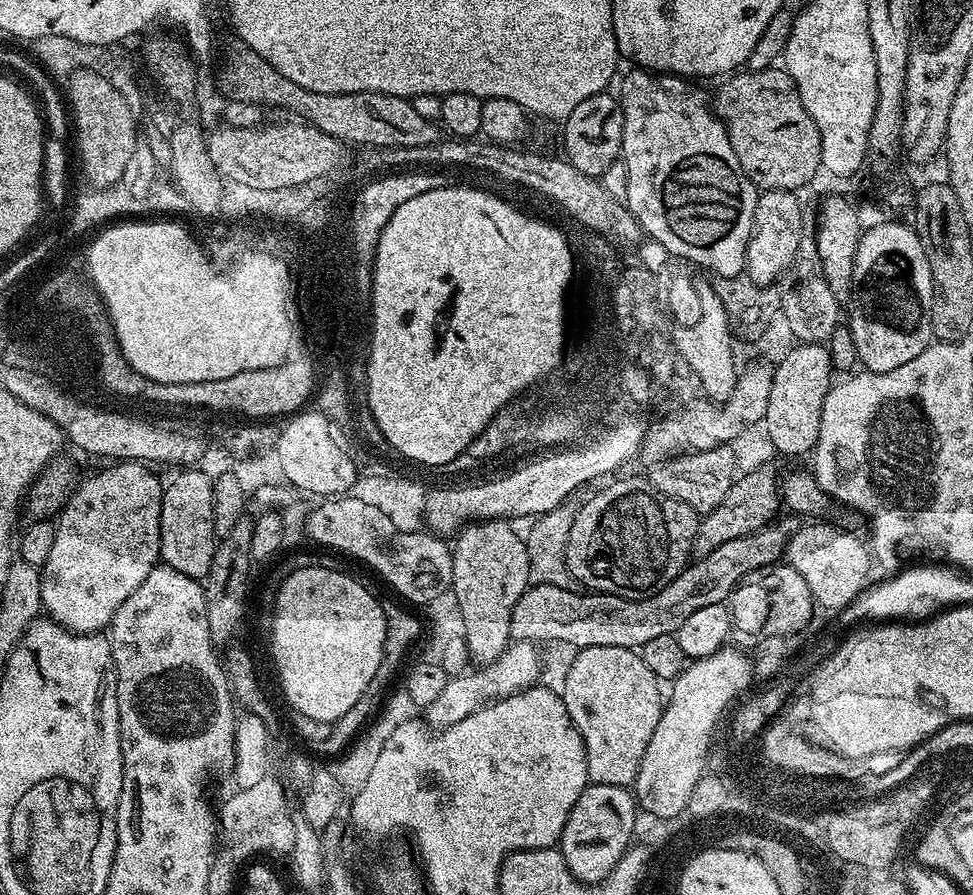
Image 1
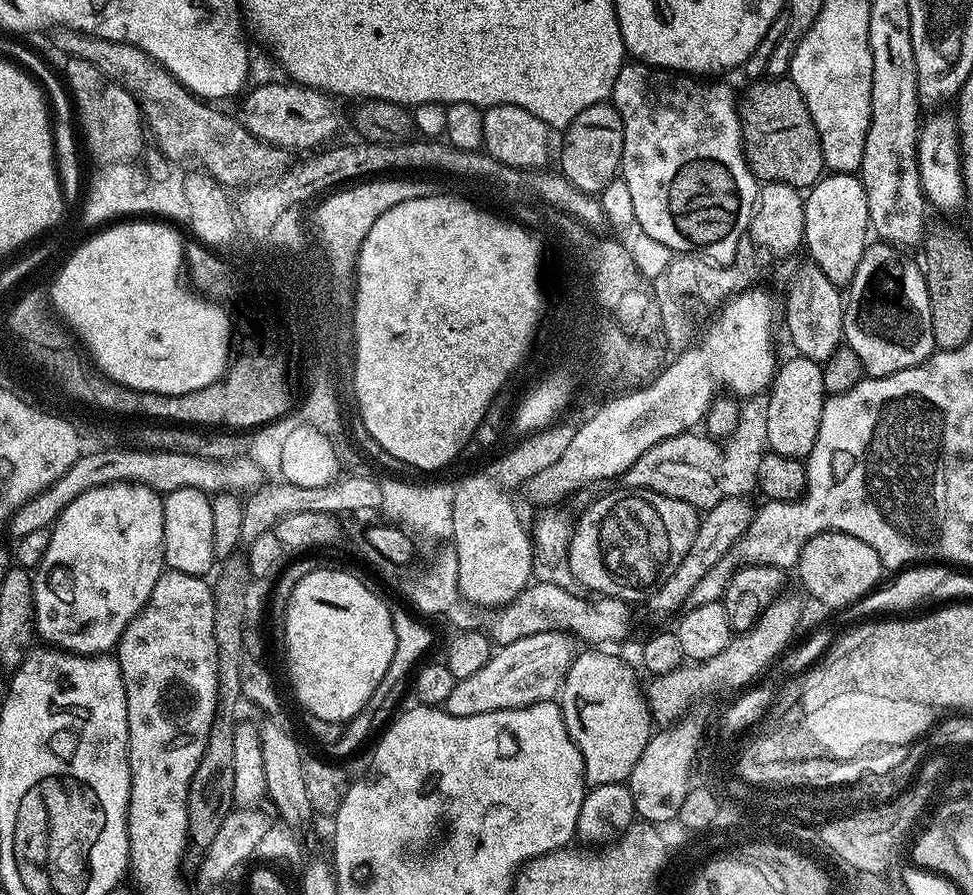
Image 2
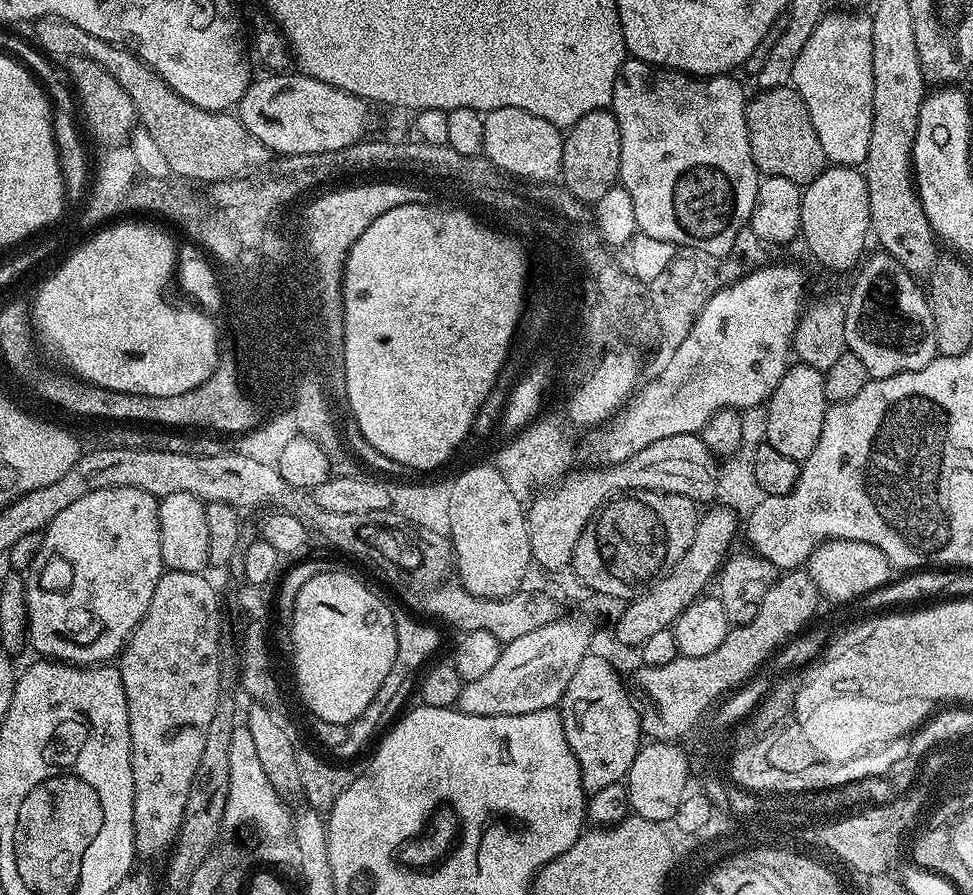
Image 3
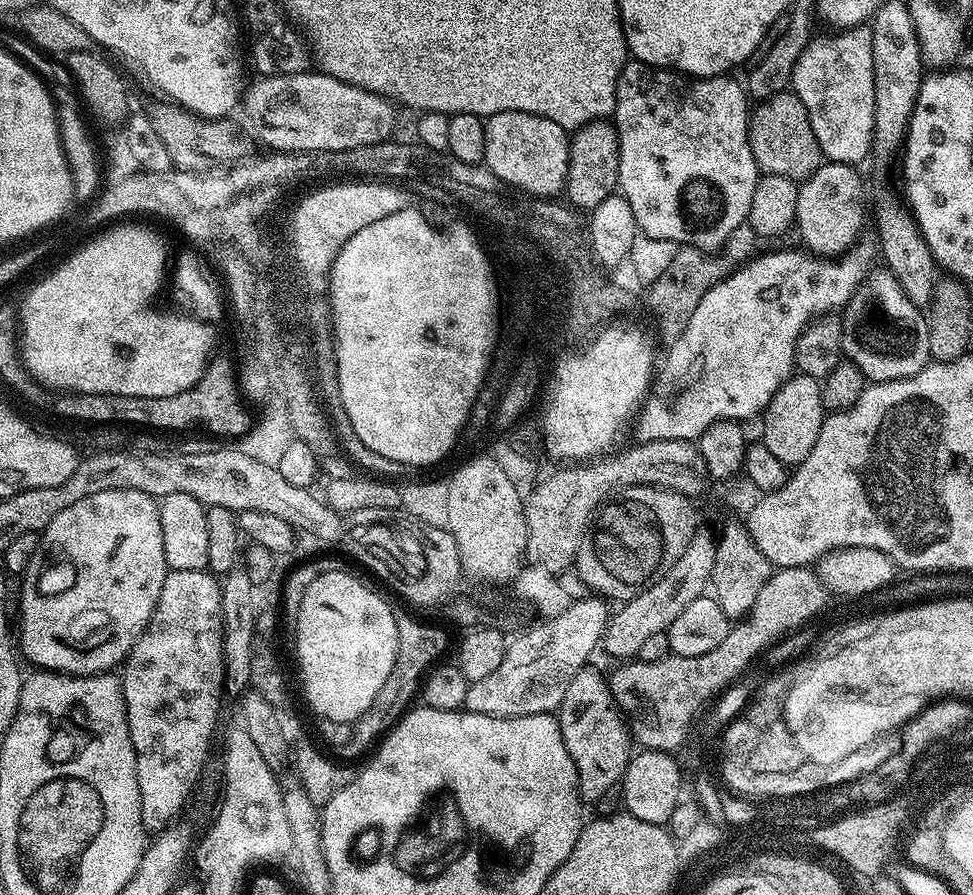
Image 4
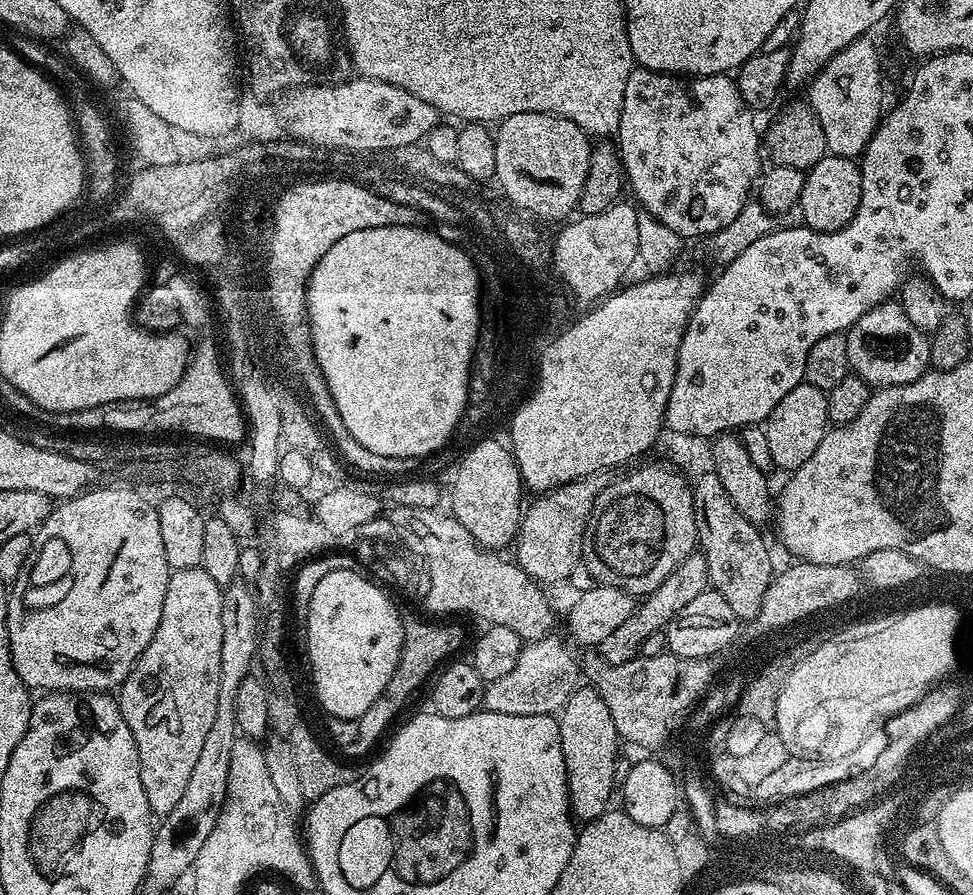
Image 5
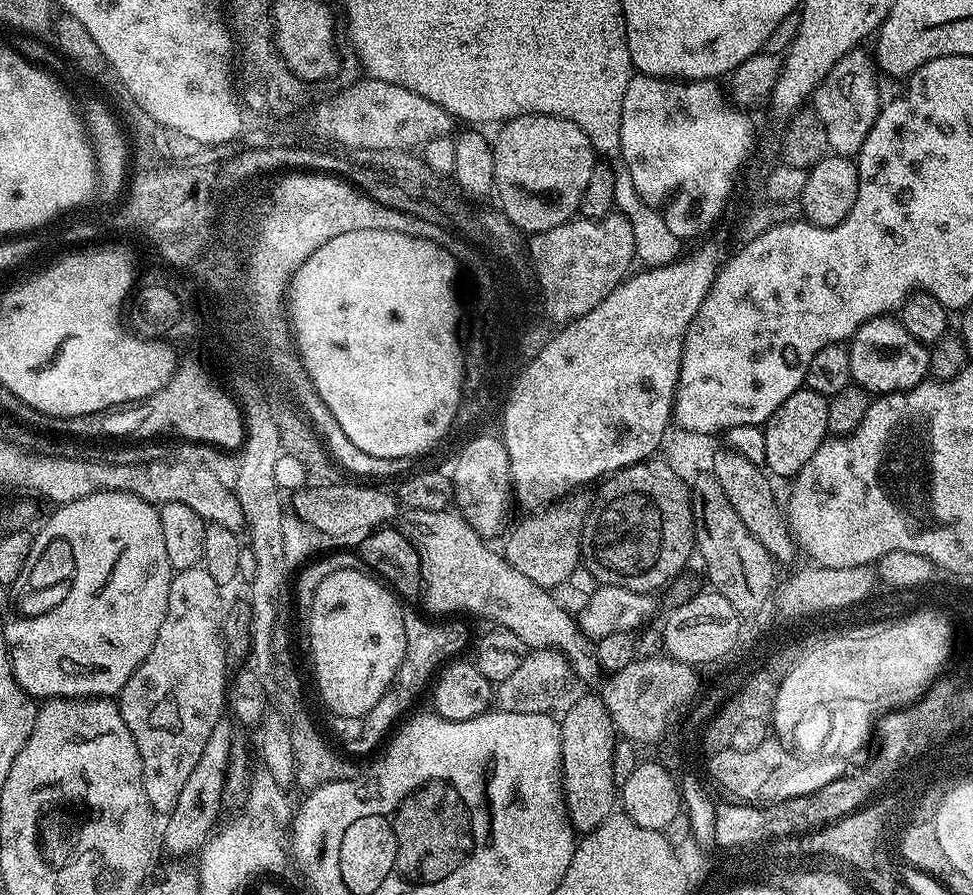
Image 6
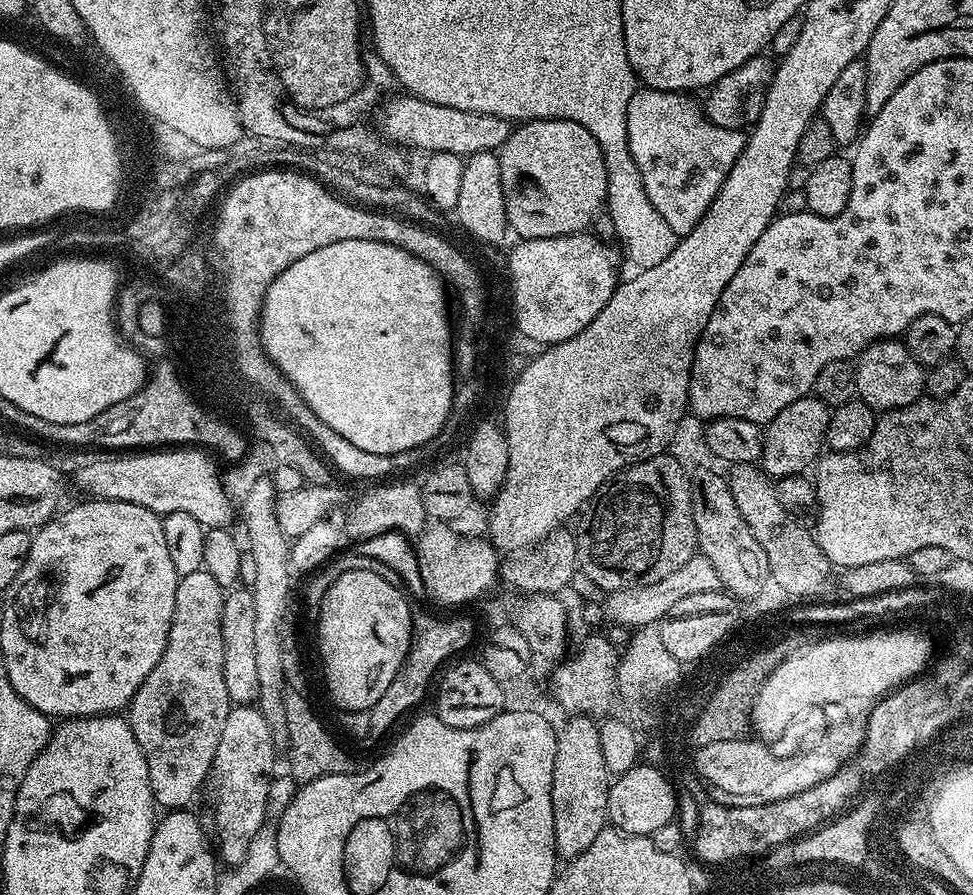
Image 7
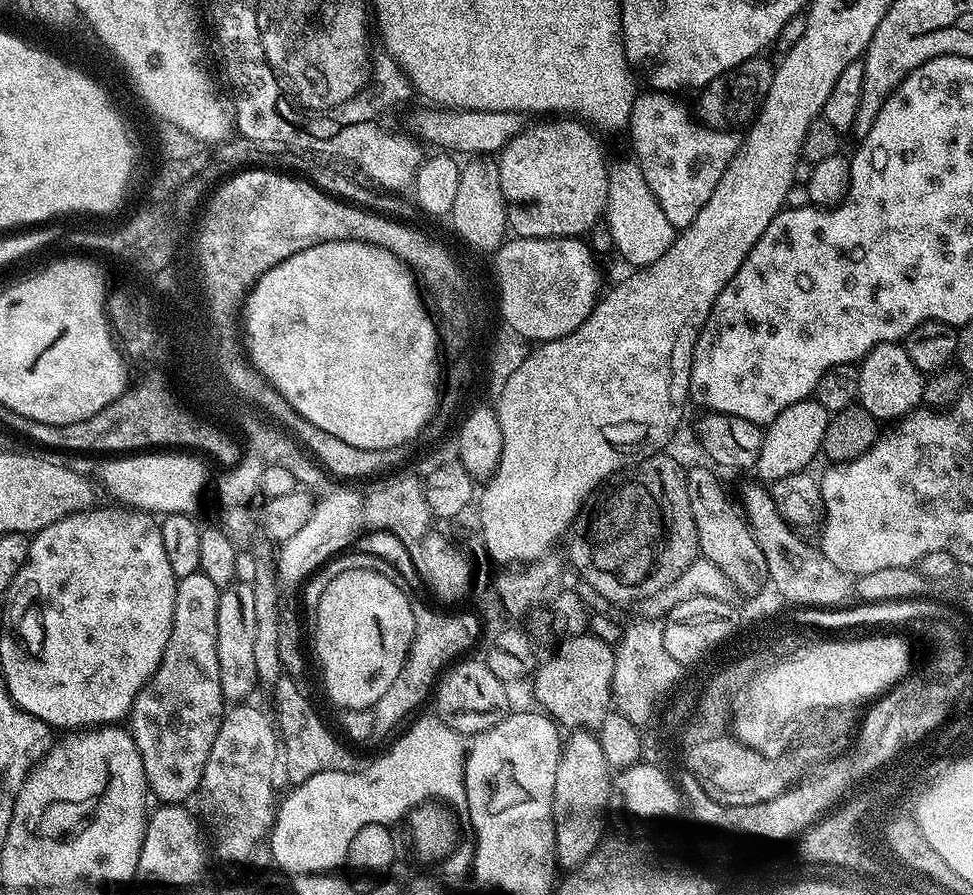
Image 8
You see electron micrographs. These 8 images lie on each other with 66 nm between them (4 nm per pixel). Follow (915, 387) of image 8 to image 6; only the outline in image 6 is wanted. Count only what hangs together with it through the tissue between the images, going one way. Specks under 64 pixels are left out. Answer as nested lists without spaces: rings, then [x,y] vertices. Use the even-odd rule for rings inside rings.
[[[891,315],[879,316],[866,321],[850,341],[850,370],[852,384],[869,394],[905,392],[924,383],[930,372],[930,352],[922,342],[918,342]]]

